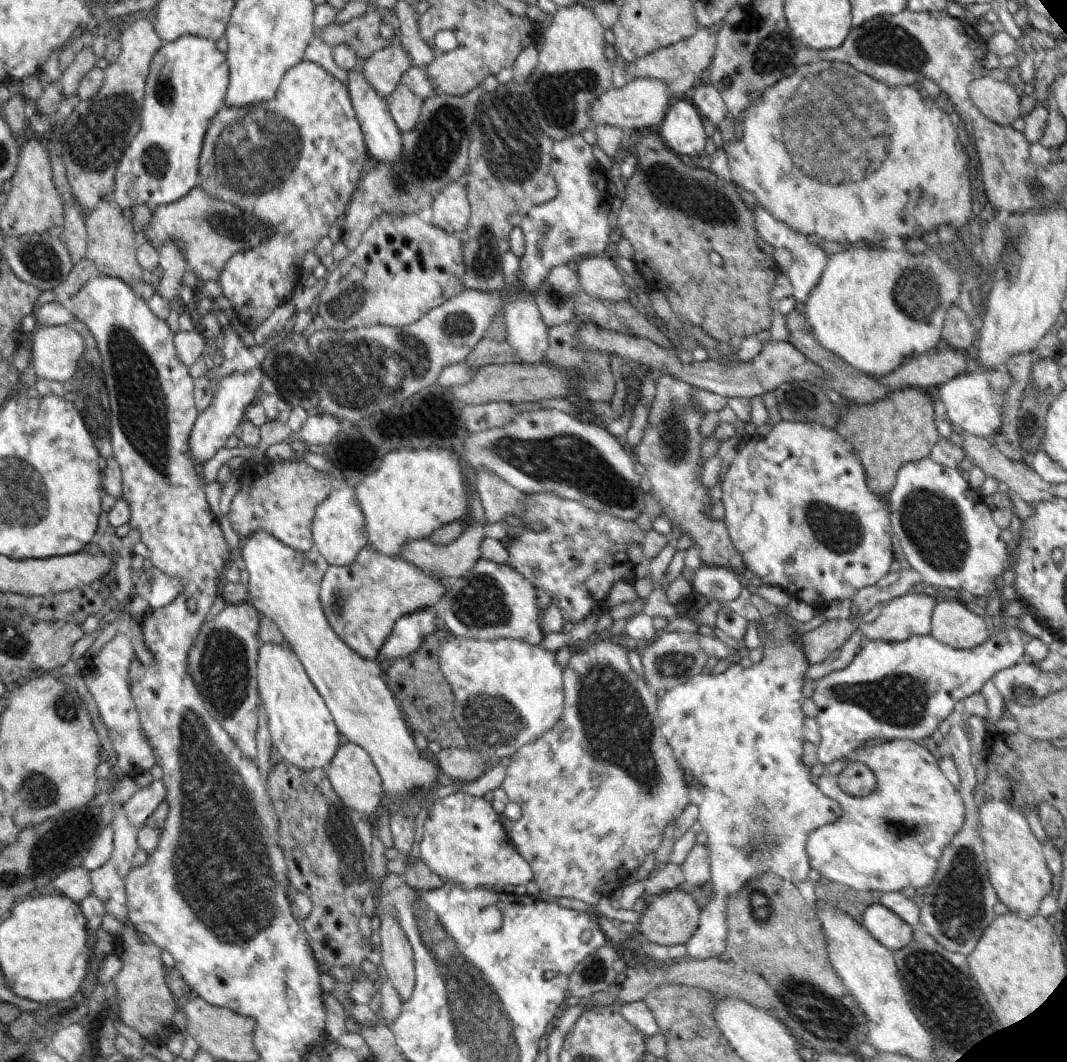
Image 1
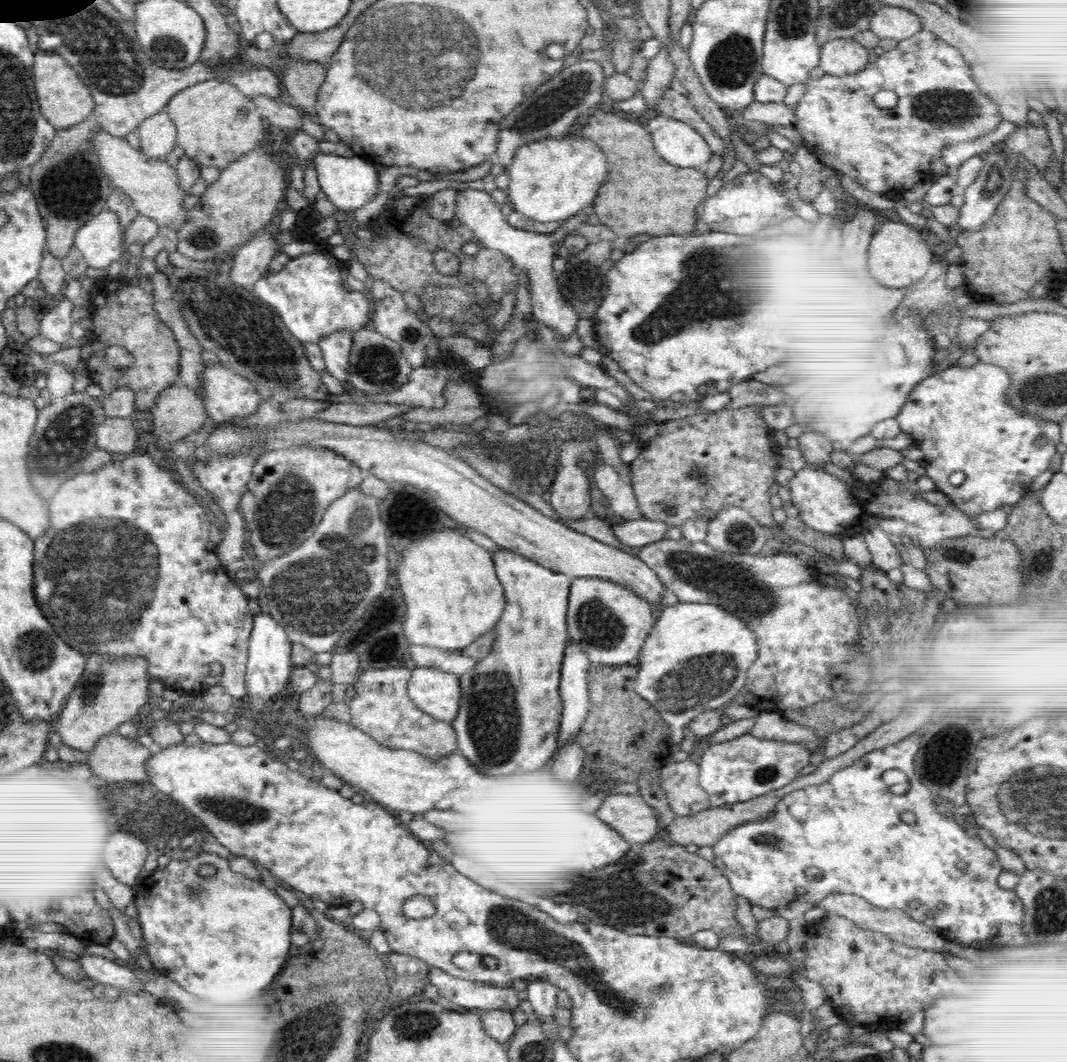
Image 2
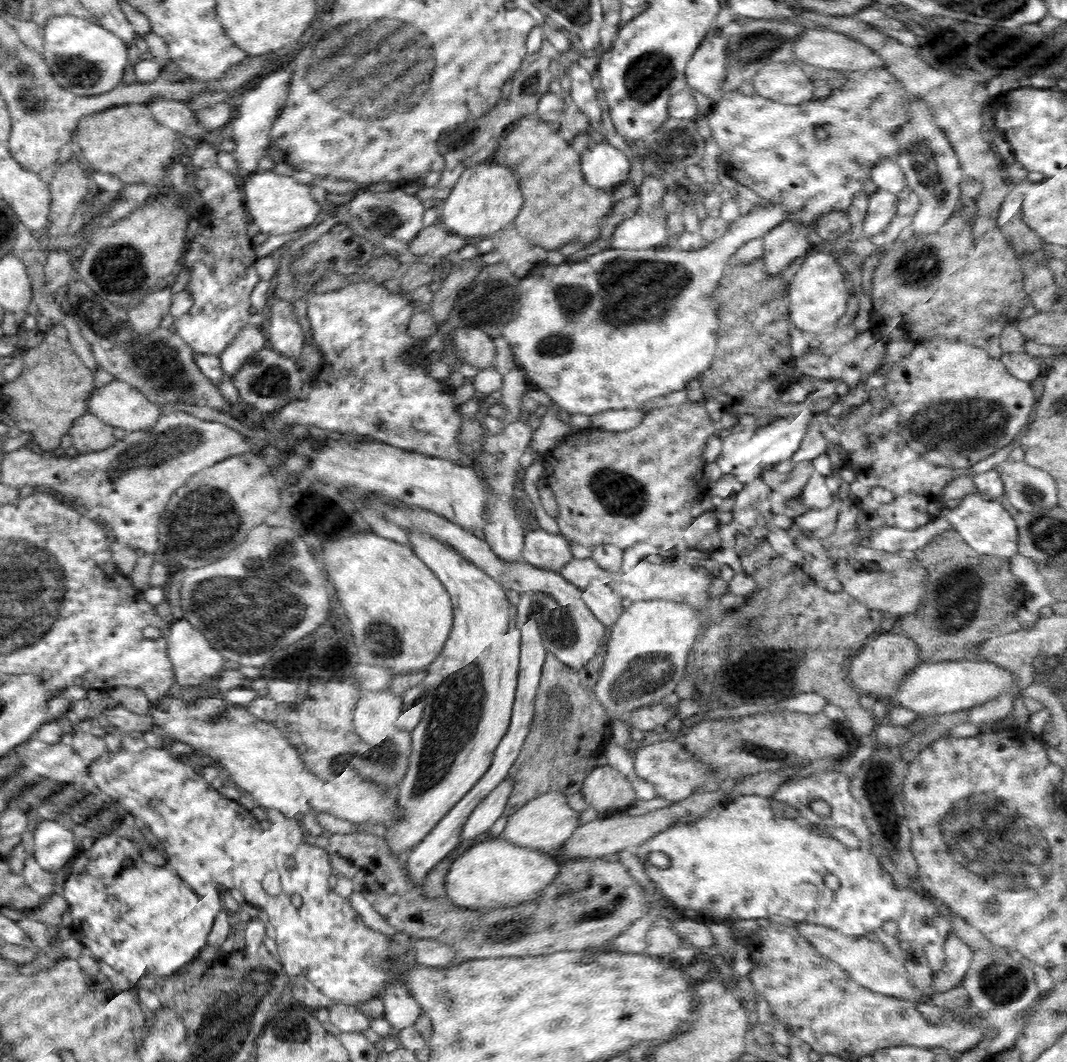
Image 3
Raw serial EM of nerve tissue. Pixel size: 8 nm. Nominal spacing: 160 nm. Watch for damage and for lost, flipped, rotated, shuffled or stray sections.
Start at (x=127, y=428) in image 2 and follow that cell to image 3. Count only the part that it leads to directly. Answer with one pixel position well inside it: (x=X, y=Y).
(x=125, y=486)

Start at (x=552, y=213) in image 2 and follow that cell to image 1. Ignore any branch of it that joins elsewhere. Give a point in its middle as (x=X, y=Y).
(x=874, y=309)

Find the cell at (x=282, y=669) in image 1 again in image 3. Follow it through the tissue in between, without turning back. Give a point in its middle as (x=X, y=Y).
(x=500, y=878)

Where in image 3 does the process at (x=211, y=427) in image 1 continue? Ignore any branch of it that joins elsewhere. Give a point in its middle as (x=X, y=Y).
(x=197, y=662)

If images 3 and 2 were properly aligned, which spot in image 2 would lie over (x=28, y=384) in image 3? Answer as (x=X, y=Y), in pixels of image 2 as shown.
(x=116, y=357)

